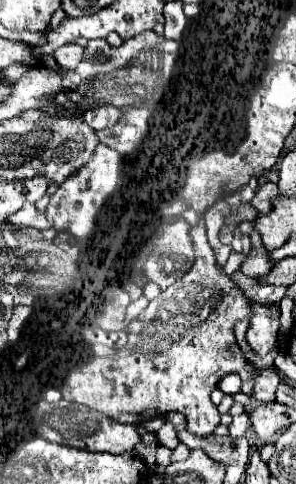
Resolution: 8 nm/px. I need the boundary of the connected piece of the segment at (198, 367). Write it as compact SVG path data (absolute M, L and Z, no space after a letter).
M204 221L190 225L190 237L194 245L194 265L192 269L172 287L168 287L158 299L130 321L128 325L128 343L120 347L112 357L90 357L84 363L78 363L74 371L70 369L64 377L58 391L66 401L82 403L94 411L108 415L108 419L120 423L144 423L166 413L182 413L186 417L186 431L192 435L208 435L220 423L220 413L210 401L212 389L228 373L240 373L242 381L250 377L250 365L244 361L244 353L234 339L234 323L244 319L250 313L250 301L244 293L230 283L230 277L216 267L214 251L206 237Z

